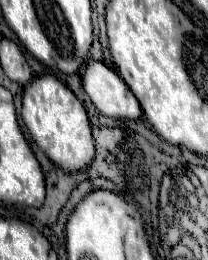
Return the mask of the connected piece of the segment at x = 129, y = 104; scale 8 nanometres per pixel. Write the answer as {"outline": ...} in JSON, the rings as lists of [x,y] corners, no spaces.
{"outline":[[[88,60],[82,74],[82,86],[104,116],[118,120],[138,120],[142,116],[134,94],[130,94],[124,80],[104,62]]]}

